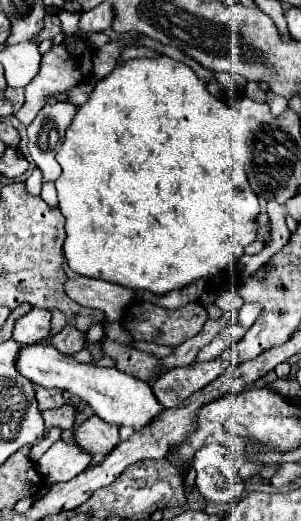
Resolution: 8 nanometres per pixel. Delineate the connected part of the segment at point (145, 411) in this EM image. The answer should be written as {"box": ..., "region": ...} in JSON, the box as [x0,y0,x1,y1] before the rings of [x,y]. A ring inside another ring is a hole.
{"box":[16,343,162,431],"region":[[[50,343],[20,347],[16,369],[34,385],[40,385],[46,389],[56,387],[62,391],[70,391],[74,397],[88,403],[94,409],[94,413],[104,421],[116,423],[116,425],[130,425],[134,427],[134,431],[140,431],[142,427],[146,427],[162,411],[162,405],[156,401],[146,381],[140,381],[128,373],[122,373],[116,367],[96,367],[96,365],[78,363],[74,357],[58,353]]]}

